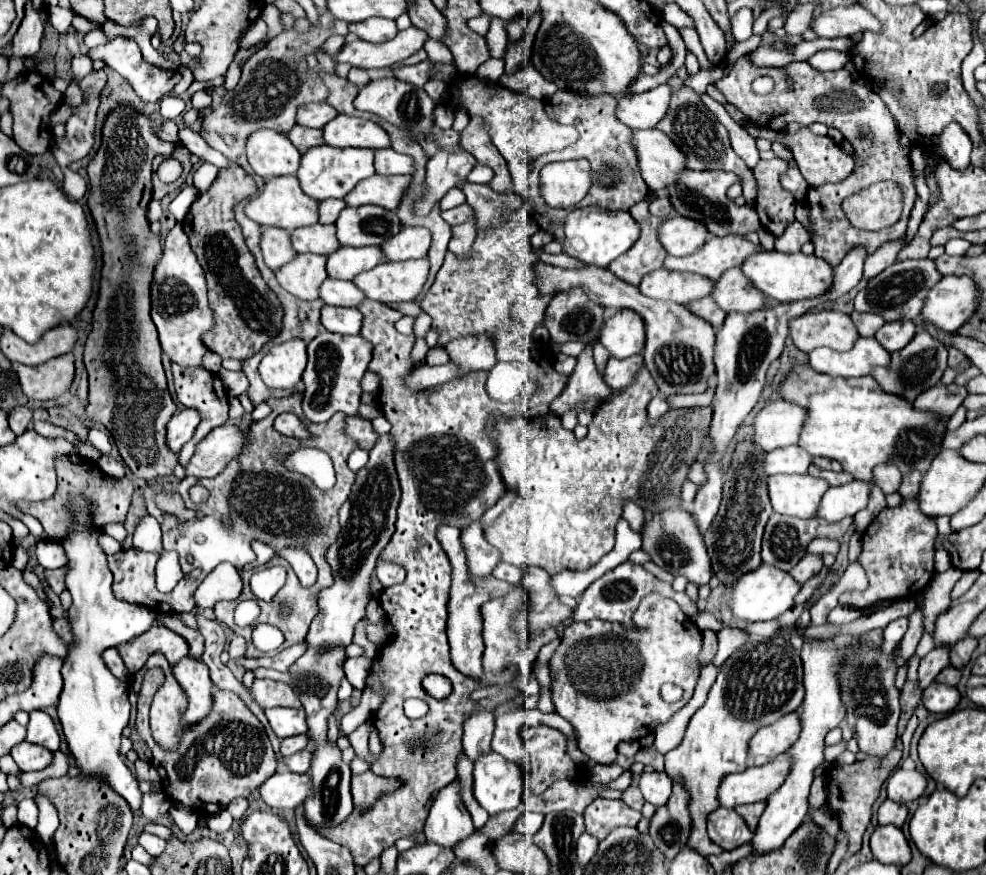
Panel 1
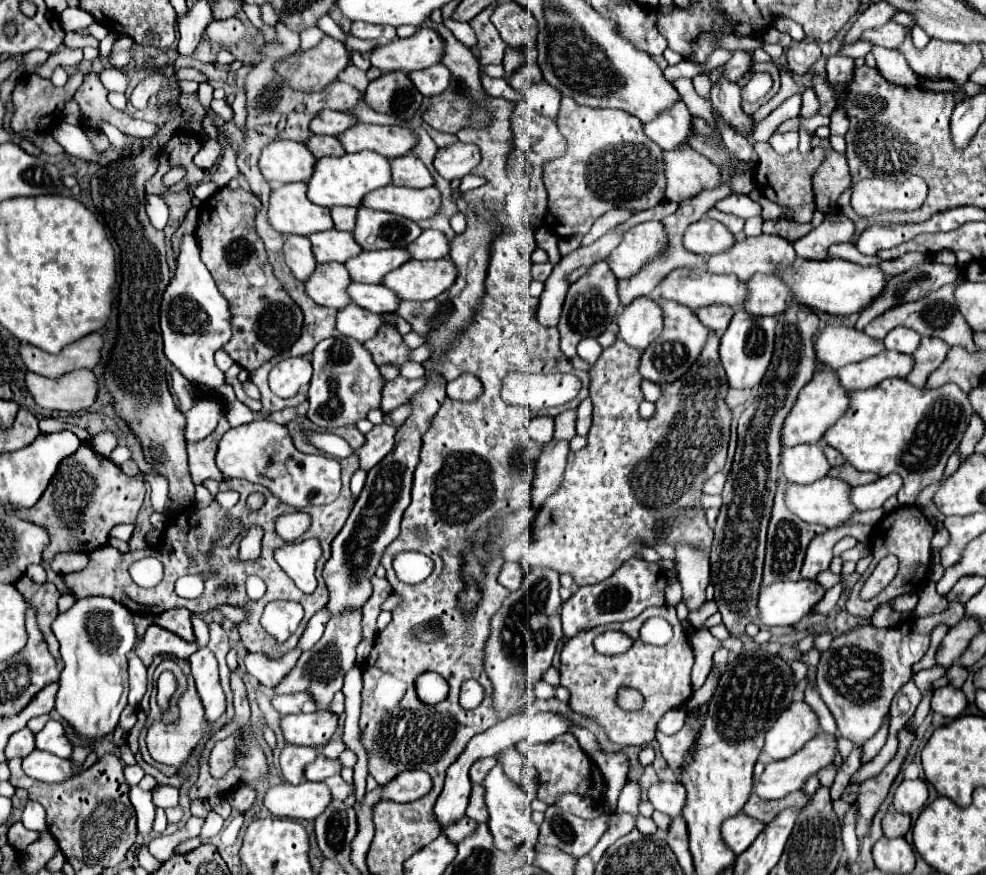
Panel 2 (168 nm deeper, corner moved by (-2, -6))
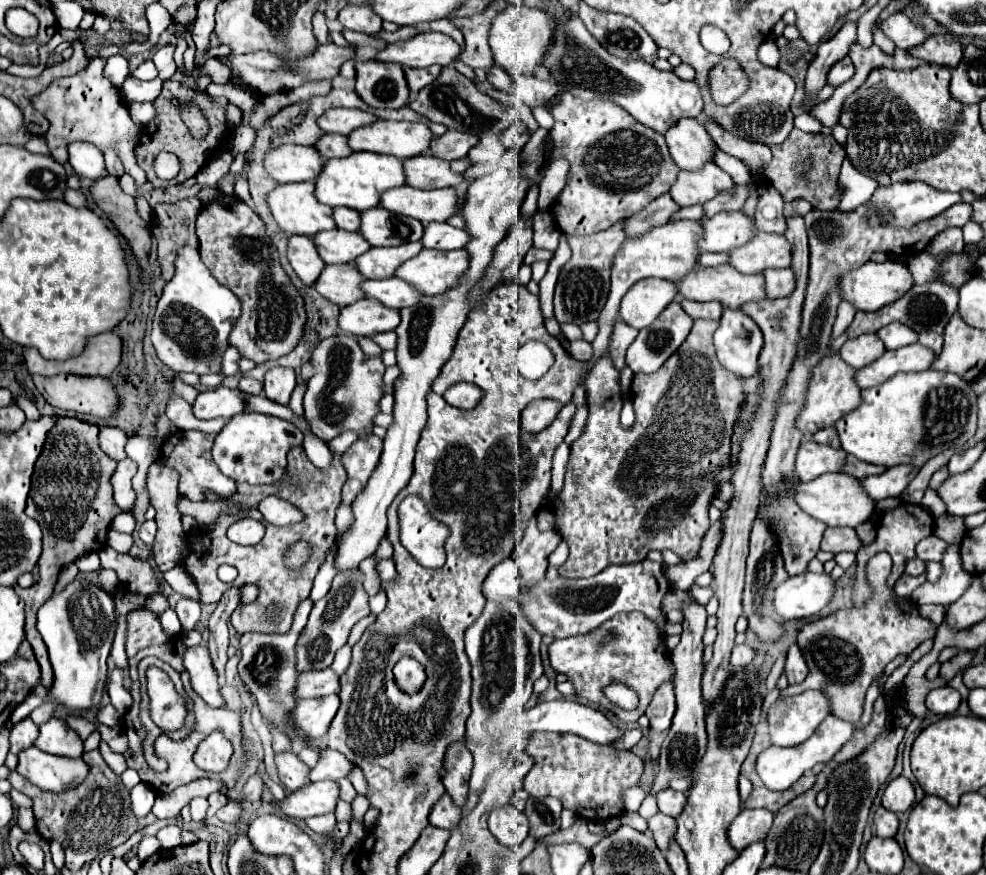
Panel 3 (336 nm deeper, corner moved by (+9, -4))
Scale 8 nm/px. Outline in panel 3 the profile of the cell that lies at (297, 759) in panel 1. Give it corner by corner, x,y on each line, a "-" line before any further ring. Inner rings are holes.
326,748
324,756
318,760
318,764
310,770
310,780
318,782
318,780
338,780
344,778
352,772
354,764
348,762
348,758
336,750

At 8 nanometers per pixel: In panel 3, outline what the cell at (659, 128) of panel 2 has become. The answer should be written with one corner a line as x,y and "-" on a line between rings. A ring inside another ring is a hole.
682,118
664,138
674,162
682,170
700,170
700,166
714,162
718,146
696,118

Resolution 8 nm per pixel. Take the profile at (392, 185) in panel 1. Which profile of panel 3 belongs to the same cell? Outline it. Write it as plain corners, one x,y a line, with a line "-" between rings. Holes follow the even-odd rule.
400,186
386,190
380,206
428,224
432,220
448,220
450,216
460,214
460,192
456,188
420,190
412,186

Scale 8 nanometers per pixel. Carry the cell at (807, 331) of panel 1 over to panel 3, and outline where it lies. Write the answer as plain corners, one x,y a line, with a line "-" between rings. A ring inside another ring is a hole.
864,334
854,340
846,340
844,346
840,348
840,356
844,358
844,362
856,370
868,366
884,352
886,352
886,346
884,342
880,342
878,334

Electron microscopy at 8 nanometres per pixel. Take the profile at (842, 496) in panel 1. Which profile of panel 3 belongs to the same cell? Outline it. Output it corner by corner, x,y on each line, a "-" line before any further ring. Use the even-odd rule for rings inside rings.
894,466
888,468
880,476
868,476
862,480
862,486
874,500
884,500
892,496
900,496
906,486
914,480
918,470
912,470
910,466

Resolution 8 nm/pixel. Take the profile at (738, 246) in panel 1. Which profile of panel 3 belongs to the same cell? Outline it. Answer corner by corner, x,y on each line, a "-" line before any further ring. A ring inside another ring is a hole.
758,232
752,242
730,250
730,264
744,274
756,274
768,268
788,268
792,264
790,250
790,242
784,236

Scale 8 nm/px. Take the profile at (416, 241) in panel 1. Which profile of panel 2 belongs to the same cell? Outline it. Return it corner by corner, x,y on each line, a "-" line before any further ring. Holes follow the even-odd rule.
423,230
419,240
415,240
415,244
407,244
405,250
413,260
437,260
449,254
449,242
439,230

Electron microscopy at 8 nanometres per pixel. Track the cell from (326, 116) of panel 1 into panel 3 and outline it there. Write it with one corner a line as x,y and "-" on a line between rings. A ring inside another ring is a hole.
332,108
320,118
318,124
320,124
320,128
324,132
336,132
336,134
348,136
356,128
368,126
368,124
372,124
376,120
378,120
378,116
374,116
372,112
350,110
350,108

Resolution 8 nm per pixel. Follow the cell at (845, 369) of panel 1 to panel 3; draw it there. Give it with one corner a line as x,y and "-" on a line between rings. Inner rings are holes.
904,346
894,352
884,352
876,362
856,372
856,382
862,388
878,386
880,382
886,382
898,372
920,372
928,370
932,362
936,360
936,354
928,350
926,346

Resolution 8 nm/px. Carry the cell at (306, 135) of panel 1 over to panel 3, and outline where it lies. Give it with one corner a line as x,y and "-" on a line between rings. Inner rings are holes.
322,134
322,138
316,142
316,148
324,160
346,158
354,152
348,146
348,136
342,136
342,134

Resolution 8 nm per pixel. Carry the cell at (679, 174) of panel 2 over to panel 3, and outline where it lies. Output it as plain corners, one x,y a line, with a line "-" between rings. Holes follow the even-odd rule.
706,164
698,172
680,170
678,180
672,184
670,194
680,206
704,204
720,192
732,192
736,188
730,174
726,174
716,164

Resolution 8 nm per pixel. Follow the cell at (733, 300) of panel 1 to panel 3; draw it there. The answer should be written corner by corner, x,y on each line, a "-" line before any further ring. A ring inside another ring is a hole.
792,268
764,270
764,276
766,276
766,294
770,300
788,296
796,288
796,276
792,274

